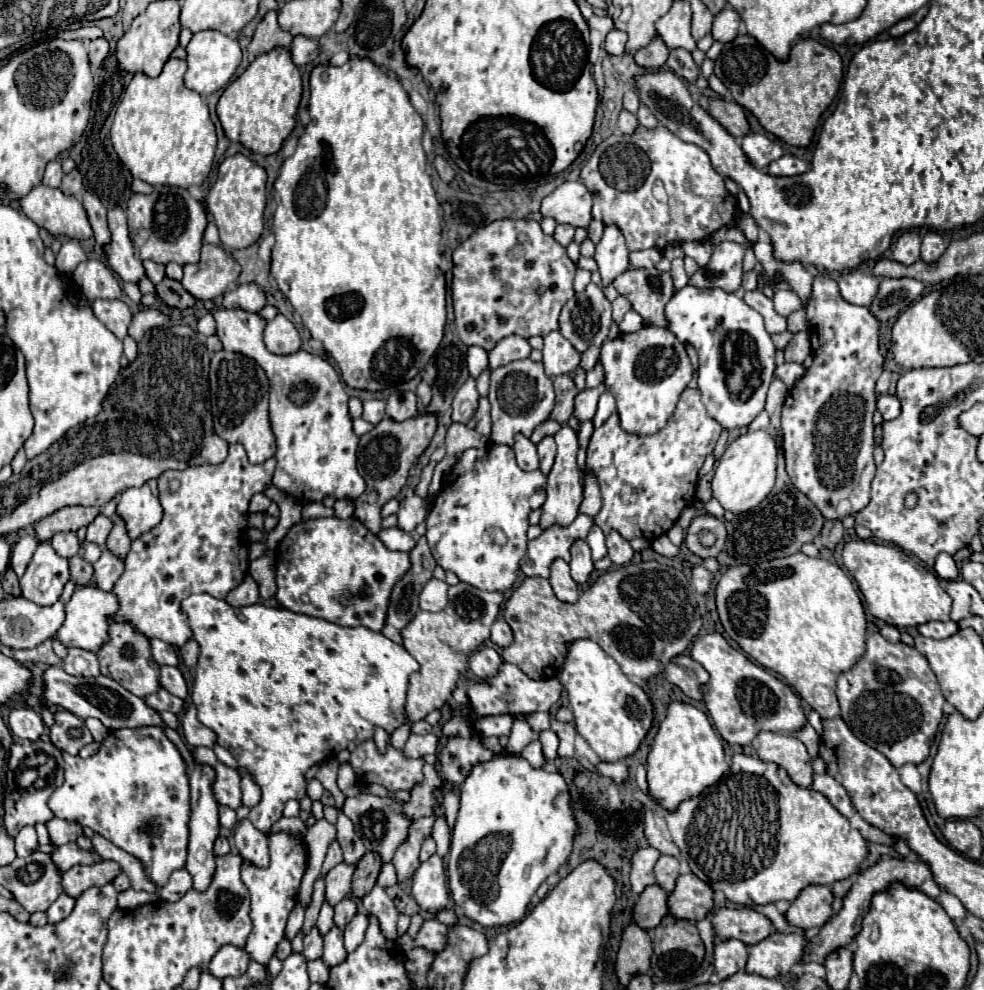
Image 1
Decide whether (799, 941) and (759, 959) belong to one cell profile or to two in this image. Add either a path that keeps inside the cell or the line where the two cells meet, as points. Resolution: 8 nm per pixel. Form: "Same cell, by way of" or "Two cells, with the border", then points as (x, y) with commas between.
Same cell, by way of (794, 945), (779, 948)

